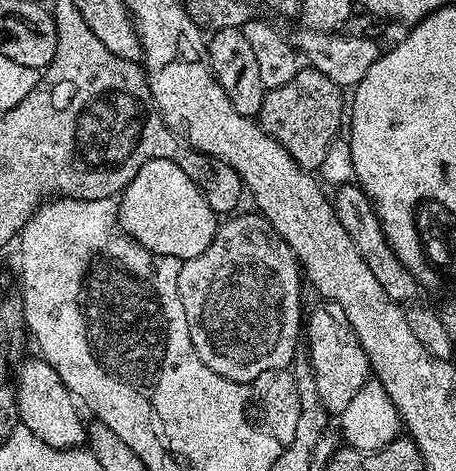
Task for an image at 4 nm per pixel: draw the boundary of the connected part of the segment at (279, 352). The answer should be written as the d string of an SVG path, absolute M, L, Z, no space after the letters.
M259 214L240 215L225 219L228 221L217 227L210 246L206 246L198 258L181 263L178 294L182 298L182 310L186 310L190 342L194 342L198 358L202 358L214 374L222 374L222 378L248 386L258 374L266 374L266 370L288 368L297 355L296 343L302 340L302 269L290 246L273 230L268 220Z

